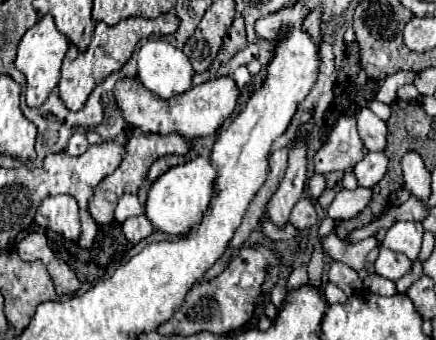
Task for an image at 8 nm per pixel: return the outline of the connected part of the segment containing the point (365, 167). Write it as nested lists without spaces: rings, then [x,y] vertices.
[[[374,151],[368,153],[356,167],[354,173],[358,177],[360,187],[374,187],[388,171],[388,157],[384,151]]]

